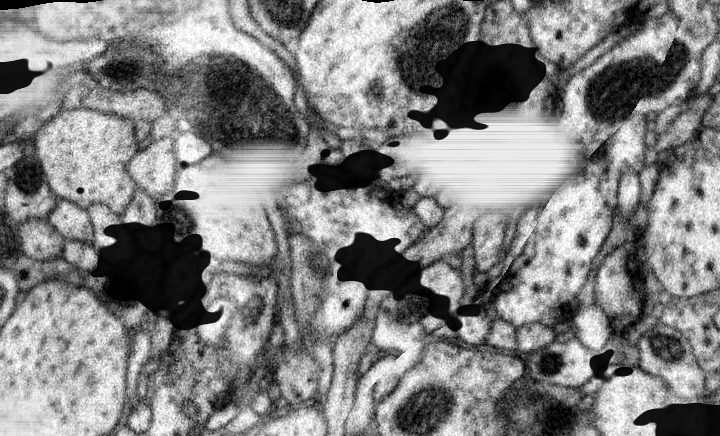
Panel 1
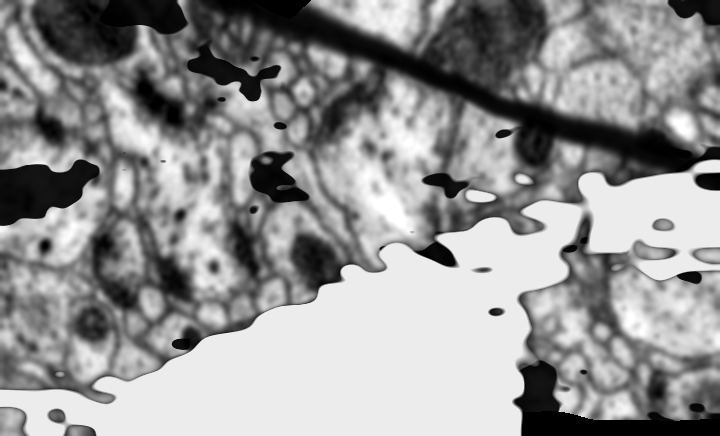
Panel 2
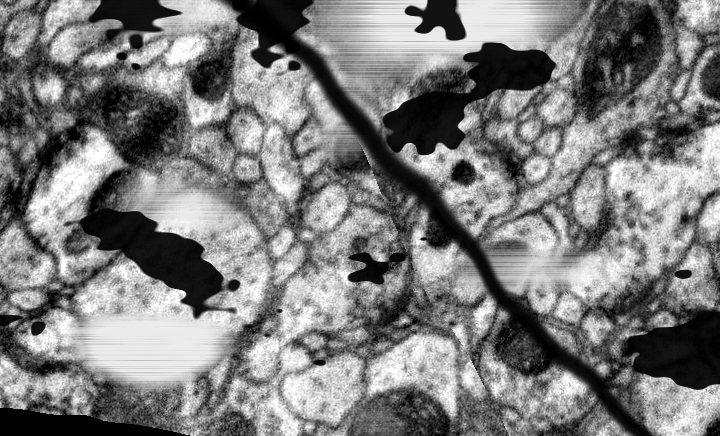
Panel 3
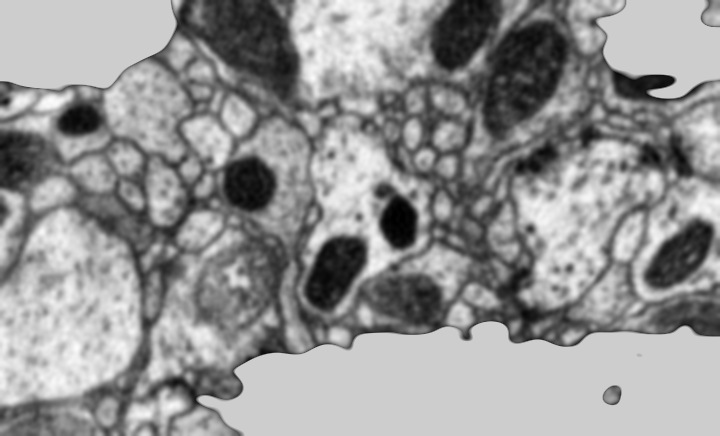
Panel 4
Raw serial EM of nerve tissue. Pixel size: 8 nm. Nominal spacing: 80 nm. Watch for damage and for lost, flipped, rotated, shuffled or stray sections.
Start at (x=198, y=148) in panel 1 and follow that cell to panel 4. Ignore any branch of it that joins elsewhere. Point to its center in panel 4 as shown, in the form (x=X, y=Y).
(x=241, y=112)

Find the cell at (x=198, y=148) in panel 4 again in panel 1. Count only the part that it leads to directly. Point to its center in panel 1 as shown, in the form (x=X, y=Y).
(x=154, y=167)

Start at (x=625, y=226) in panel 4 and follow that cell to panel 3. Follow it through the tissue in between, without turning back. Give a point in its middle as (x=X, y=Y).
(x=712, y=218)

